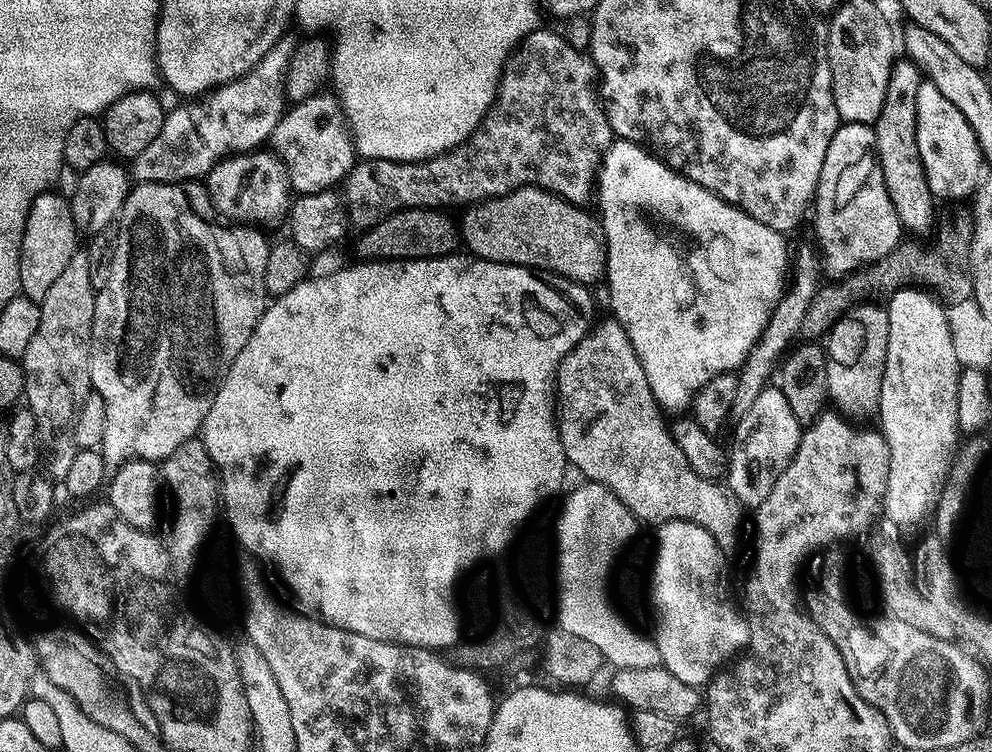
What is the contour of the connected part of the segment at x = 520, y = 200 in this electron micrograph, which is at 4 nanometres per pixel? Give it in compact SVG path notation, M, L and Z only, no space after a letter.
M519 188L505 196L495 196L492 200L481 200L473 204L458 224L458 232L469 253L481 256L490 262L520 264L524 268L539 270L544 274L565 276L577 284L592 286L595 280L603 281L608 267L608 248L604 245L604 230L595 215L588 213L587 207L572 204L547 192L544 188Z

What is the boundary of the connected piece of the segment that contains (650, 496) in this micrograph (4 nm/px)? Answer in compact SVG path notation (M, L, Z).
M614 318L607 319L600 321L597 319L589 327L588 333L576 343L574 350L570 350L570 354L566 354L566 358L562 358L562 362L556 371L556 425L558 426L558 434L562 438L562 450L566 450L569 465L575 471L577 468L584 475L583 479L585 481L599 484L600 487L610 490L610 494L614 494L614 498L618 498L618 502L622 502L622 506L626 506L637 521L644 523L645 520L646 523L652 524L651 526L659 526L675 520L694 522L694 526L702 526L702 530L706 530L706 534L710 534L710 538L714 538L714 542L718 542L718 546L726 558L732 558L732 555L737 552L740 546L744 506L727 483L702 478L693 470L690 462L686 462L686 454L682 454L678 442L672 437L671 427L667 423L664 425L665 413L660 405L656 403L654 394L650 390L650 382L646 382L646 370L642 370L642 362L630 342L626 330L622 330L622 326Z

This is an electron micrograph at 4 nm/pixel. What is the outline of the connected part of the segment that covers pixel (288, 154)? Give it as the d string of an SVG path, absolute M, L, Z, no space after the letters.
M324 95L293 103L270 137L271 151L284 164L291 191L301 196L335 189L354 163L354 145L340 101L335 95Z

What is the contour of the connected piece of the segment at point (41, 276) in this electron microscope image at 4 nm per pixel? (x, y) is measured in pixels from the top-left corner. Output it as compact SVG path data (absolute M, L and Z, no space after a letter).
M49 190L39 196L30 206L26 226L22 234L20 251L20 290L23 296L34 301L42 301L50 294L50 286L70 266L70 258L78 254L76 239L78 233L72 221L72 205L67 199L55 196Z

